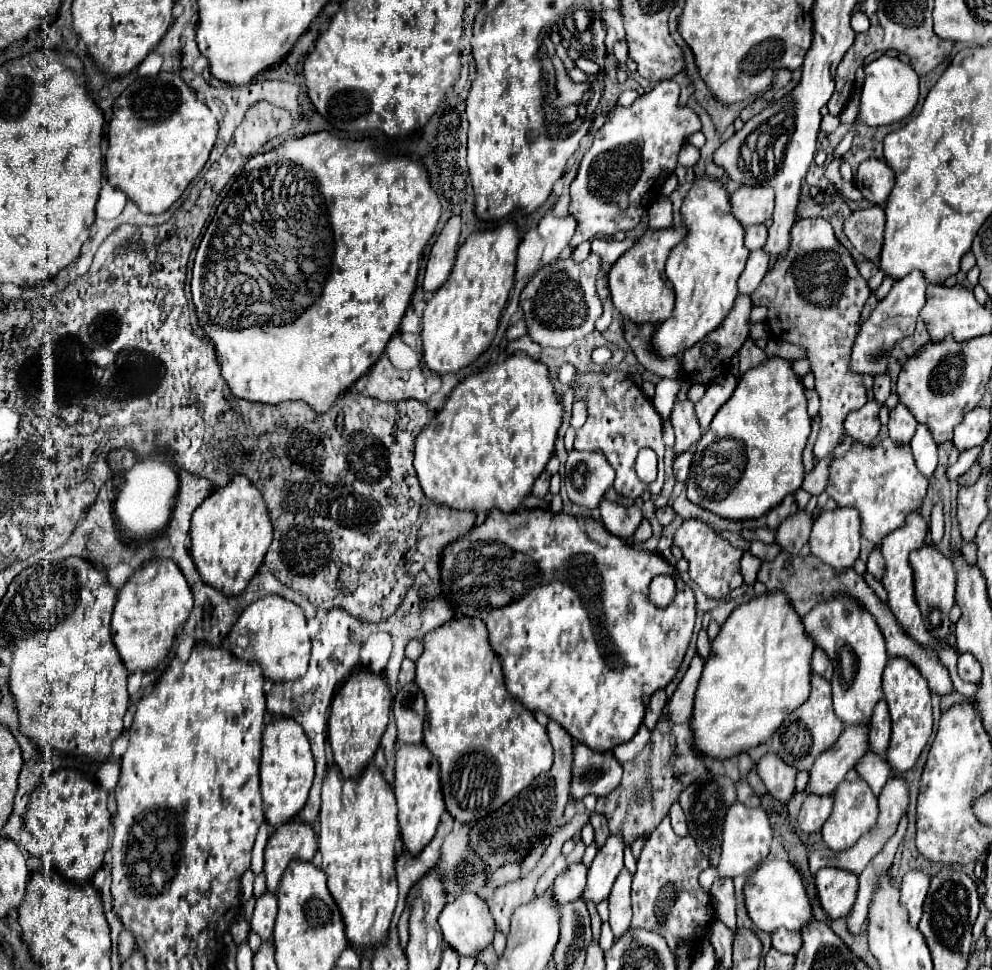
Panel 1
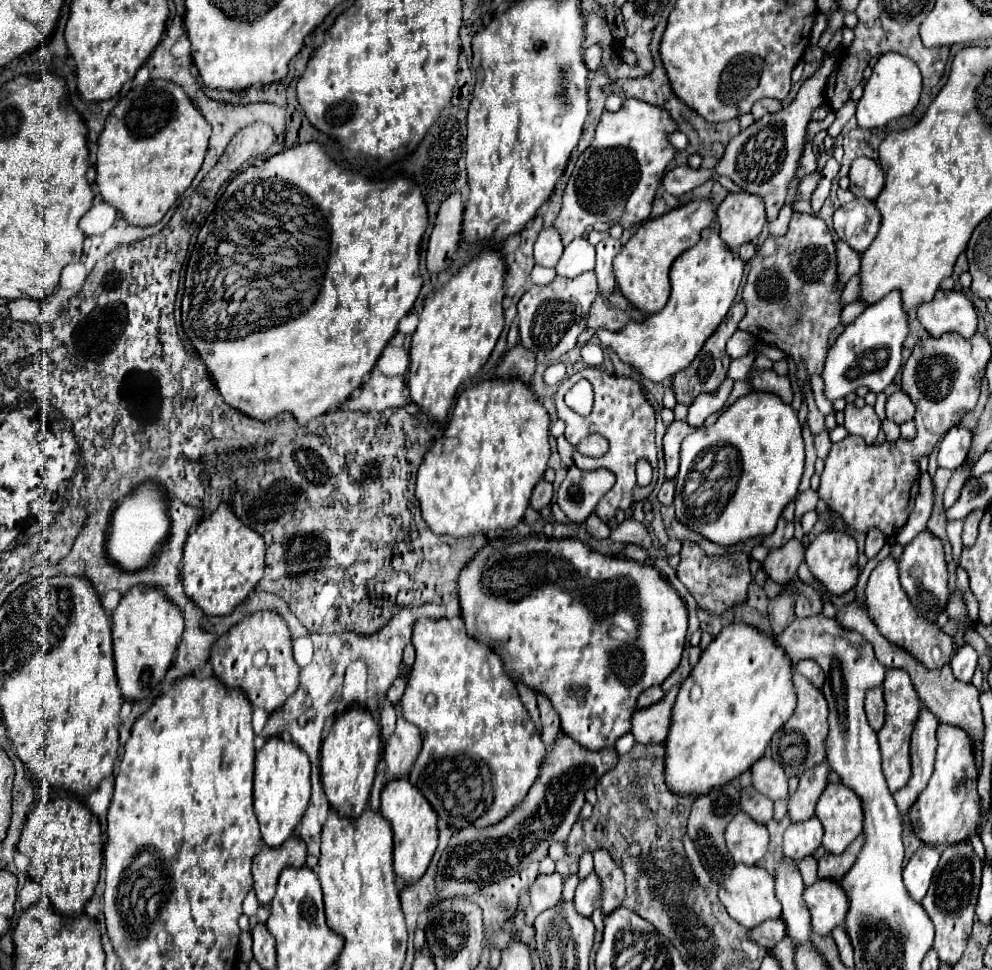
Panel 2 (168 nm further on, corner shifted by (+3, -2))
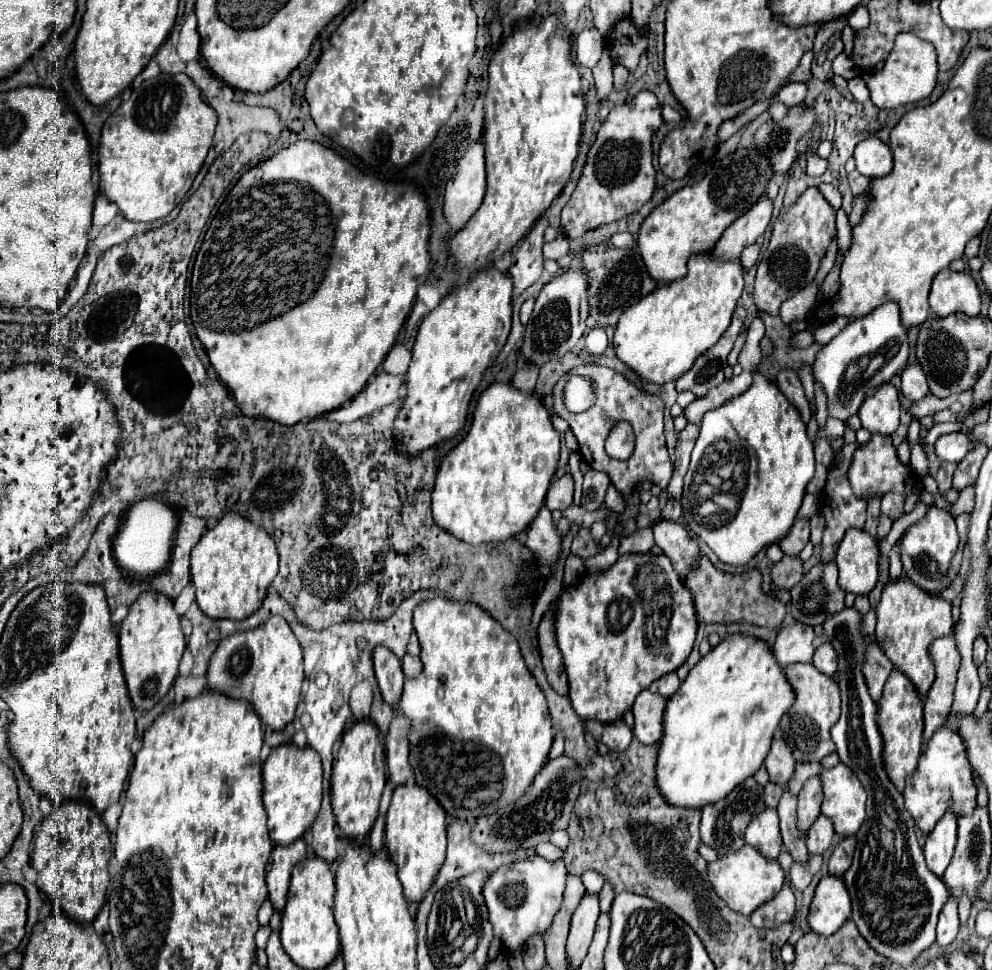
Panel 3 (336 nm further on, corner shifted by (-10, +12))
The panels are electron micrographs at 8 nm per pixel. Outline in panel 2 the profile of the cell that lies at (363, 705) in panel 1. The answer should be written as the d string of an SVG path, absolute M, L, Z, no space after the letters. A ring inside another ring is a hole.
M350 707L346 713L334 719L332 729L322 745L320 773L328 803L334 811L340 813L340 817L348 817L354 821L366 809L380 753L382 753L380 725L372 719L372 715L366 709Z

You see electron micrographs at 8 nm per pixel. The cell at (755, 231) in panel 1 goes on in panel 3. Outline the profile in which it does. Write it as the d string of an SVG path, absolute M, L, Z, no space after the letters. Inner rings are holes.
M753 243L753 245L747 245L745 249L743 249L743 253L741 253L741 265L743 265L743 269L745 271L749 271L755 263L757 263L757 259L759 259L759 253L761 253L761 247L759 247L759 243Z

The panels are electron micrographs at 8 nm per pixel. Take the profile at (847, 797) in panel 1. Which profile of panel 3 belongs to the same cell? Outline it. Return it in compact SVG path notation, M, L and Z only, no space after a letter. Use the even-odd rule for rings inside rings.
M843 763L835 765L833 769L823 769L821 781L825 795L821 813L833 821L837 835L855 835L865 821L867 793L861 781Z

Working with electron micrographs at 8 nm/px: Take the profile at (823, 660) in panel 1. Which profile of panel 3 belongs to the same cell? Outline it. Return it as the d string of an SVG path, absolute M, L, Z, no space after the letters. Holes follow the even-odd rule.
M821 643L817 649L815 649L815 657L813 657L813 665L825 673L825 675L835 675L837 671L837 653L831 645L827 643Z

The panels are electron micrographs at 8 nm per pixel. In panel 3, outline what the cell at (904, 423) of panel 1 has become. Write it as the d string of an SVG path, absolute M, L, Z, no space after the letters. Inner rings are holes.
M913 363L913 365L907 365L903 369L903 373L901 373L901 393L909 401L919 401L919 399L927 397L929 387L927 387L927 379L925 379L921 365Z

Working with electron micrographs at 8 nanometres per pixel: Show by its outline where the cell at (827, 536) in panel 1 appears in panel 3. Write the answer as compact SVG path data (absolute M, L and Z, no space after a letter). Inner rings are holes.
M847 529L835 557L841 589L855 595L869 593L877 583L877 559L875 539L867 531Z

